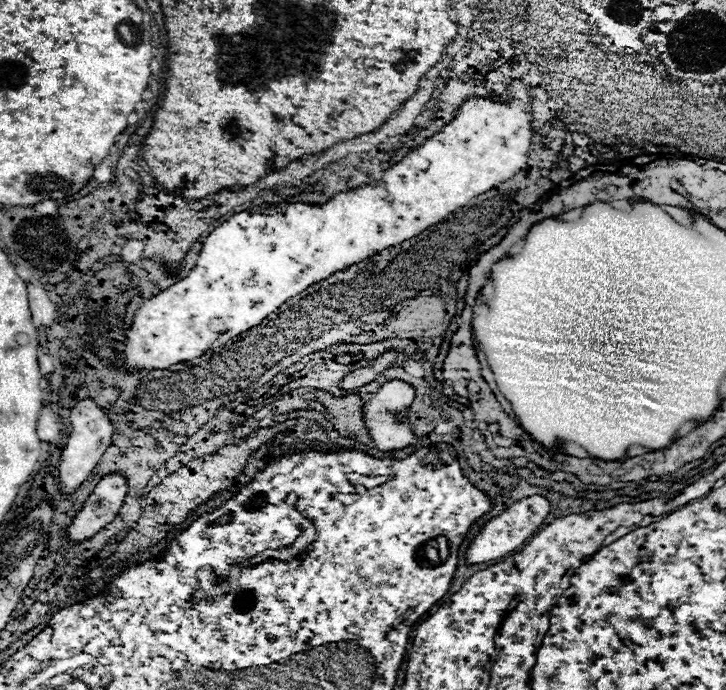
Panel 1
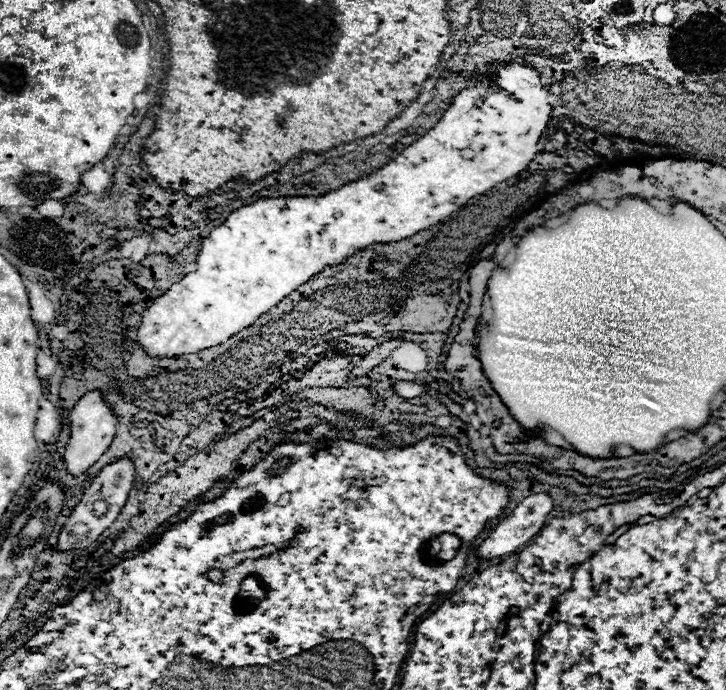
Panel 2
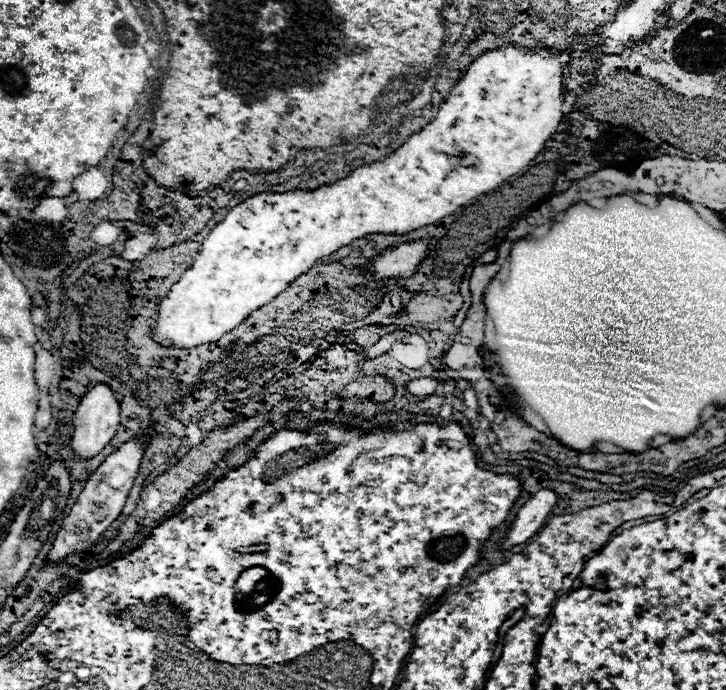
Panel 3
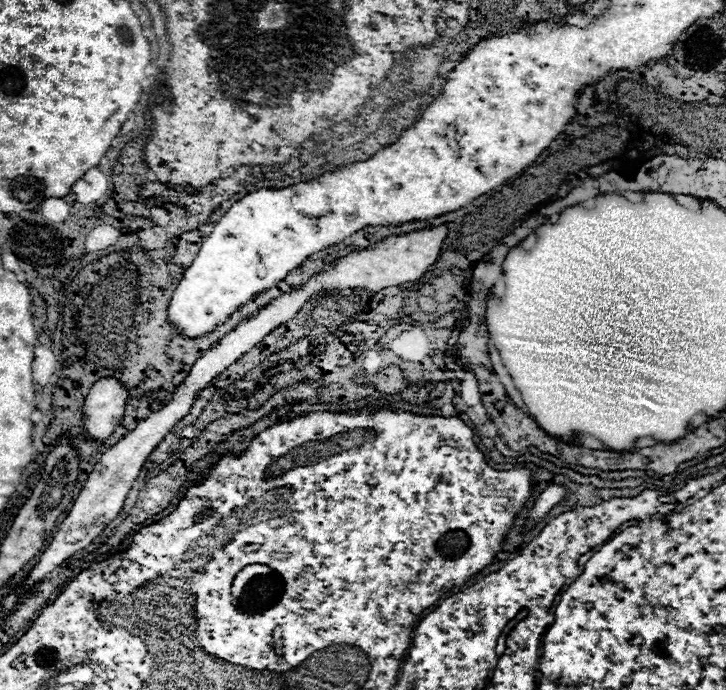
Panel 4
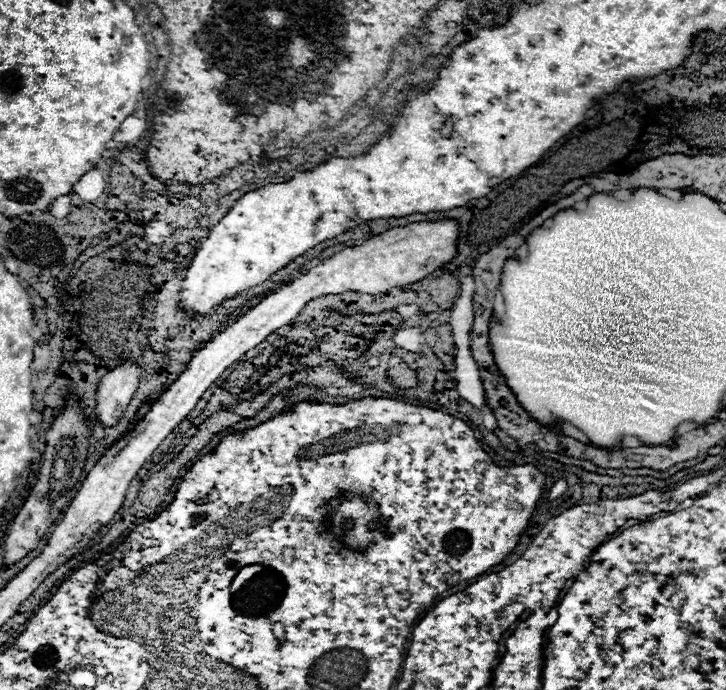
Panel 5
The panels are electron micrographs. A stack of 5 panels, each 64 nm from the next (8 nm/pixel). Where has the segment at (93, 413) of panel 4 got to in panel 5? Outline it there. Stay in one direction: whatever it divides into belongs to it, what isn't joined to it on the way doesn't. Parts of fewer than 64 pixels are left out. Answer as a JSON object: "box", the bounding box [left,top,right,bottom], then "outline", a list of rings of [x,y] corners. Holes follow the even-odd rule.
{"box":[94,364,138,428],"outline":[[[124,364],[100,378],[96,386],[94,418],[102,428],[116,426],[138,390],[138,368]]]}

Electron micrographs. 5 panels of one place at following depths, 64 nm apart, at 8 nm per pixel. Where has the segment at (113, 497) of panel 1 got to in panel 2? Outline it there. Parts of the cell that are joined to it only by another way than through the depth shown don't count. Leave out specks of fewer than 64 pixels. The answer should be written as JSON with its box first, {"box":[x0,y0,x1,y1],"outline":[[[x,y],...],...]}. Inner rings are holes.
{"box":[58,460,134,550],"outline":[[[124,460],[124,462],[112,462],[108,464],[90,484],[90,488],[84,492],[80,504],[72,510],[68,522],[64,524],[60,536],[58,536],[58,548],[60,550],[76,550],[76,548],[86,548],[92,544],[120,514],[122,506],[126,504],[128,492],[134,482],[134,466]]]}

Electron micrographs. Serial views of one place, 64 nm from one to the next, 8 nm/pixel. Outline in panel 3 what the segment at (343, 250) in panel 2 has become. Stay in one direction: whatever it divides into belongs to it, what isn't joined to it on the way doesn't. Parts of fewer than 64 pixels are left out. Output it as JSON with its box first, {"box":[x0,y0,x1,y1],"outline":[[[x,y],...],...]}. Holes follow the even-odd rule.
{"box":[150,46,570,348],"outline":[[[508,46],[504,50],[486,52],[484,56],[480,56],[478,60],[474,60],[470,64],[470,68],[466,70],[464,78],[456,84],[456,88],[452,90],[452,94],[440,106],[440,112],[436,114],[436,118],[428,126],[424,126],[418,134],[412,134],[402,148],[398,148],[396,152],[392,152],[384,160],[368,164],[368,166],[360,166],[350,176],[346,176],[344,180],[334,182],[330,186],[320,186],[316,190],[284,192],[284,194],[256,194],[256,196],[244,200],[242,204],[234,206],[226,214],[226,218],[202,242],[202,248],[200,248],[200,252],[198,252],[192,268],[186,270],[186,274],[170,288],[168,296],[164,296],[160,300],[160,304],[158,304],[158,318],[156,318],[156,324],[150,328],[150,338],[156,340],[162,346],[170,344],[172,348],[196,348],[196,346],[202,346],[202,344],[212,344],[212,342],[220,340],[226,332],[230,332],[236,326],[240,326],[254,310],[260,310],[264,304],[268,304],[272,298],[276,298],[280,292],[284,292],[290,286],[290,282],[294,282],[300,274],[308,272],[318,260],[322,260],[328,254],[334,254],[338,248],[348,246],[354,240],[364,238],[368,234],[408,234],[408,232],[412,232],[416,228],[430,226],[430,224],[440,222],[442,218],[454,214],[460,206],[466,206],[472,198],[476,198],[476,196],[480,196],[484,192],[494,190],[504,180],[508,180],[510,176],[514,176],[522,168],[526,168],[538,156],[538,152],[544,148],[546,140],[556,132],[556,126],[562,120],[562,86],[560,86],[560,76],[562,76],[562,68],[568,62],[570,62],[570,54],[568,52],[566,54],[548,54],[544,48],[540,52],[532,52],[532,54],[526,52],[526,50],[518,50],[514,46]]]}

